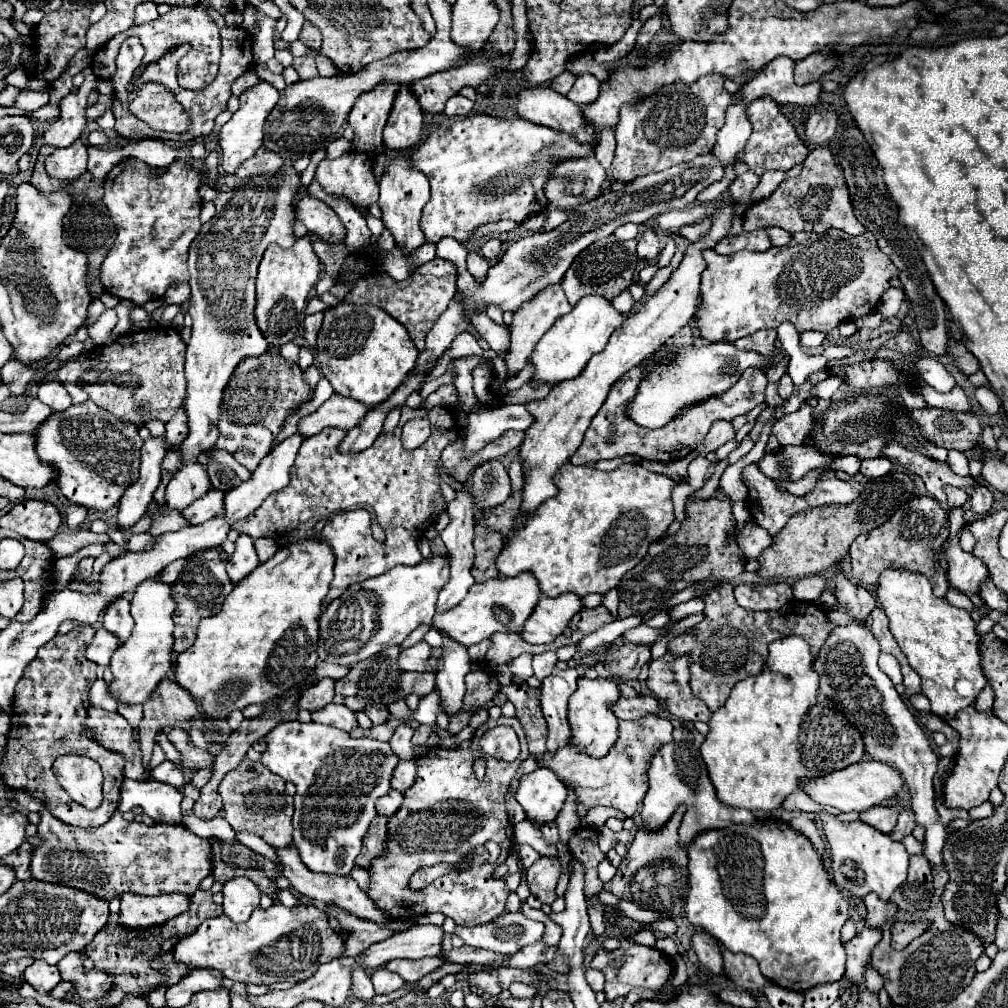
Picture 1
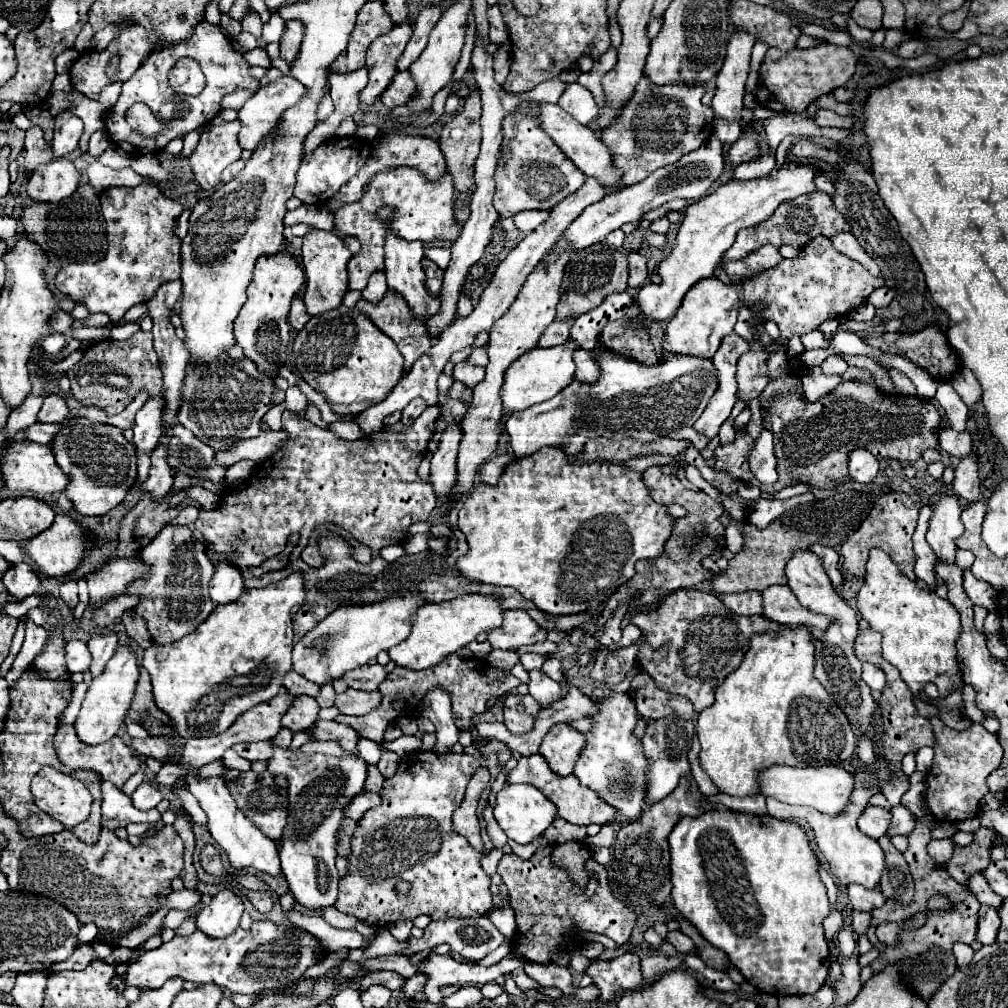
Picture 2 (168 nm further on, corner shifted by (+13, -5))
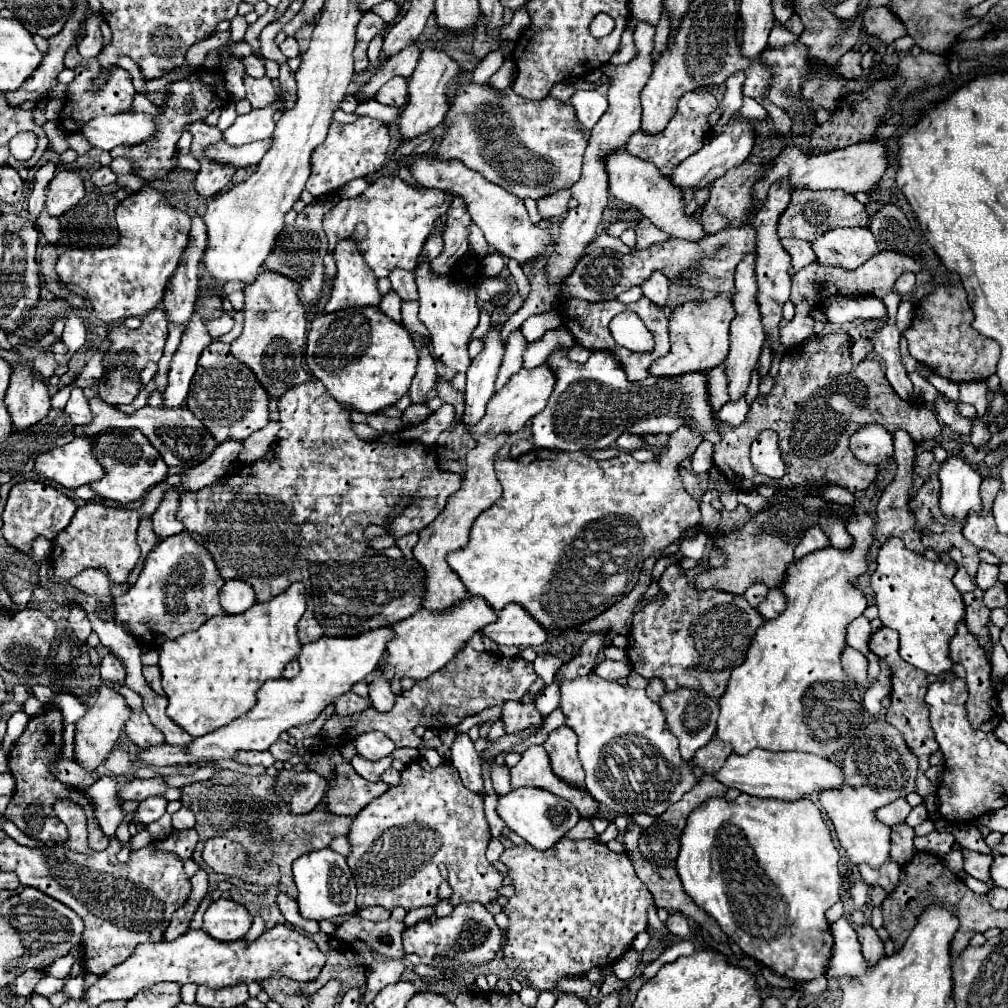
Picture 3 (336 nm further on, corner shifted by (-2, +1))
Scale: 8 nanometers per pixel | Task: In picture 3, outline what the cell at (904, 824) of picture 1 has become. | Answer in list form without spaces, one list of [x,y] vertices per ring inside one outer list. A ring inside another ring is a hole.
[[[921,803],[921,805],[917,805],[917,807],[911,809],[911,813],[909,813],[909,817],[907,817],[907,823],[909,823],[911,827],[917,827],[917,825],[921,825],[927,817],[929,817],[929,815],[927,815],[927,809],[925,809],[925,805]]]

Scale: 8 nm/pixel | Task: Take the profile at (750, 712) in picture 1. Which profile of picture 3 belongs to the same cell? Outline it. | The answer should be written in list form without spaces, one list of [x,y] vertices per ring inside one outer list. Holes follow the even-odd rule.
[[[853,517],[847,525],[849,535],[853,537],[851,549],[837,551],[835,547],[827,547],[791,563],[791,571],[787,571],[787,579],[781,585],[789,599],[787,609],[777,619],[759,627],[747,651],[747,659],[743,665],[735,667],[727,691],[719,699],[721,713],[717,721],[717,739],[731,743],[735,755],[745,755],[759,747],[771,751],[805,751],[819,757],[833,757],[837,753],[841,755],[845,747],[853,743],[863,731],[863,697],[857,685],[851,683],[847,675],[843,675],[839,655],[845,647],[845,627],[867,607],[865,595],[853,587],[853,581],[867,571],[867,549],[873,543],[871,529],[871,517]]]

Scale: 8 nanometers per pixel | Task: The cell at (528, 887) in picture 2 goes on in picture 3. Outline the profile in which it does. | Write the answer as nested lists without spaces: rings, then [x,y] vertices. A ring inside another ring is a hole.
[[[559,839],[555,847],[539,851],[531,845],[505,849],[501,861],[509,867],[515,895],[503,907],[509,917],[503,959],[509,969],[521,969],[535,989],[553,989],[555,981],[567,975],[583,975],[591,967],[611,967],[633,943],[635,935],[647,929],[647,909],[655,903],[645,883],[637,877],[625,853],[613,853],[595,839]]]

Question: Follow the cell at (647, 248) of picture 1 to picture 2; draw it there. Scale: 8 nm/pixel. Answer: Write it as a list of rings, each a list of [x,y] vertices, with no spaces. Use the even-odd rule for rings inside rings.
[[[638,251],[630,253],[628,255],[628,261],[630,261],[630,279],[628,279],[628,287],[630,289],[638,289],[642,285],[646,285],[648,281],[648,269],[646,269],[646,257],[640,255]]]

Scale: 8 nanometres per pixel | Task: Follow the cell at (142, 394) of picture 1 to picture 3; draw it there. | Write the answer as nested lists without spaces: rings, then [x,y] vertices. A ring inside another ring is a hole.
[[[161,309],[151,311],[143,317],[143,325],[139,329],[127,329],[125,325],[117,325],[107,333],[109,349],[103,353],[103,377],[99,379],[99,397],[109,405],[127,405],[131,403],[139,391],[143,389],[141,371],[149,361],[159,361],[163,355],[163,345],[167,339],[167,317]]]

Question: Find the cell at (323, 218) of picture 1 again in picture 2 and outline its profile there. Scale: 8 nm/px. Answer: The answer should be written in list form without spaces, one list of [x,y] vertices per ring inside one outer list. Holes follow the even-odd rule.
[[[312,229],[308,237],[302,239],[302,263],[306,271],[306,285],[302,299],[306,303],[306,309],[310,315],[320,315],[330,309],[338,309],[342,305],[342,299],[348,291],[348,271],[346,265],[352,257],[344,241],[334,235],[332,231],[322,231],[322,229]]]

